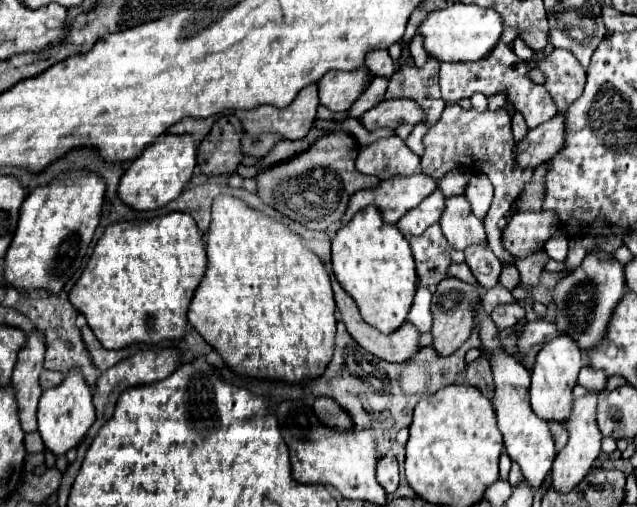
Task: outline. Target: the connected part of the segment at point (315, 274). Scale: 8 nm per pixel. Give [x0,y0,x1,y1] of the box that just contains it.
[188,196,336,384]

